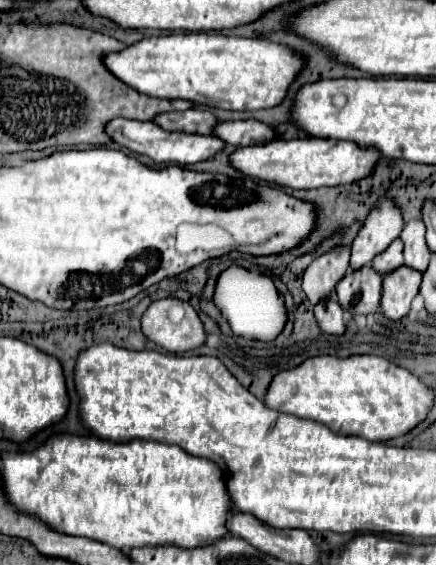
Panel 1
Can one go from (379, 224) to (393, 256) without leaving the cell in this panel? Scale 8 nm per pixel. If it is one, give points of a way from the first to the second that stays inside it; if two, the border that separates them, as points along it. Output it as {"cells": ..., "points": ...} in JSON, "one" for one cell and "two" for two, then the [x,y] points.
{"cells":"two","points":[[370,267],[373,258],[376,258],[379,254],[382,254],[391,245],[391,242],[393,242],[393,240],[396,240],[398,237],[400,237]]}

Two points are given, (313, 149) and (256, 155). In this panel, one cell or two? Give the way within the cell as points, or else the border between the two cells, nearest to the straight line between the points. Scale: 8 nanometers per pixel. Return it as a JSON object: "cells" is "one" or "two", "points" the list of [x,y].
{"cells":"one","points":[[302,144],[273,148]]}

